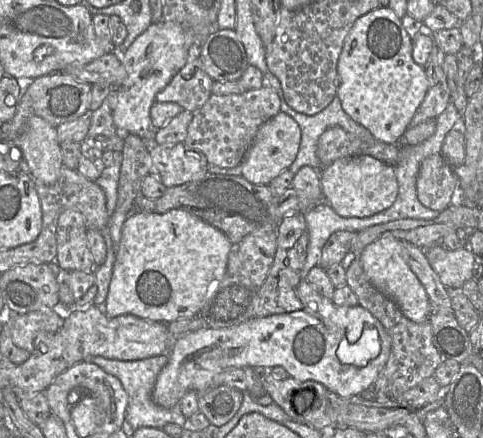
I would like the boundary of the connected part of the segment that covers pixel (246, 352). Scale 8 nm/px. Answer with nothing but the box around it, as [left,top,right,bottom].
[152,279,391,408]

